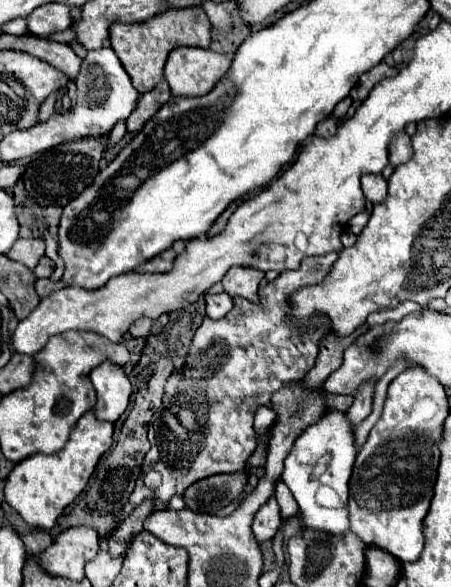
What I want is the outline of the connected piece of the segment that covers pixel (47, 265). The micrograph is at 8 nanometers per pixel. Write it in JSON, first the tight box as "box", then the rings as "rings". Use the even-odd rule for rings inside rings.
{"box":[34,256,56,278],"rings":[[[44,256],[44,258],[40,258],[40,262],[38,262],[34,274],[36,274],[36,278],[48,278],[48,276],[54,272],[54,268],[56,268],[54,262]]]}

